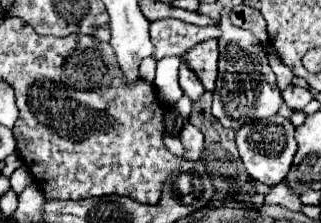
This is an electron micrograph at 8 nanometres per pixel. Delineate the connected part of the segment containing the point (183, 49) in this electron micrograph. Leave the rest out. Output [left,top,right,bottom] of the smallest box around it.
[150,18,220,60]

